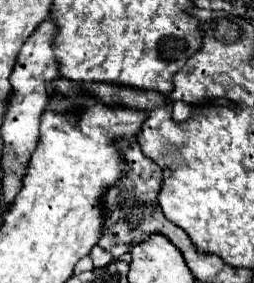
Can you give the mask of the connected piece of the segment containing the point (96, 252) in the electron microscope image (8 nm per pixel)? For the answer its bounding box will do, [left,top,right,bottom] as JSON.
[90,247,112,267]

